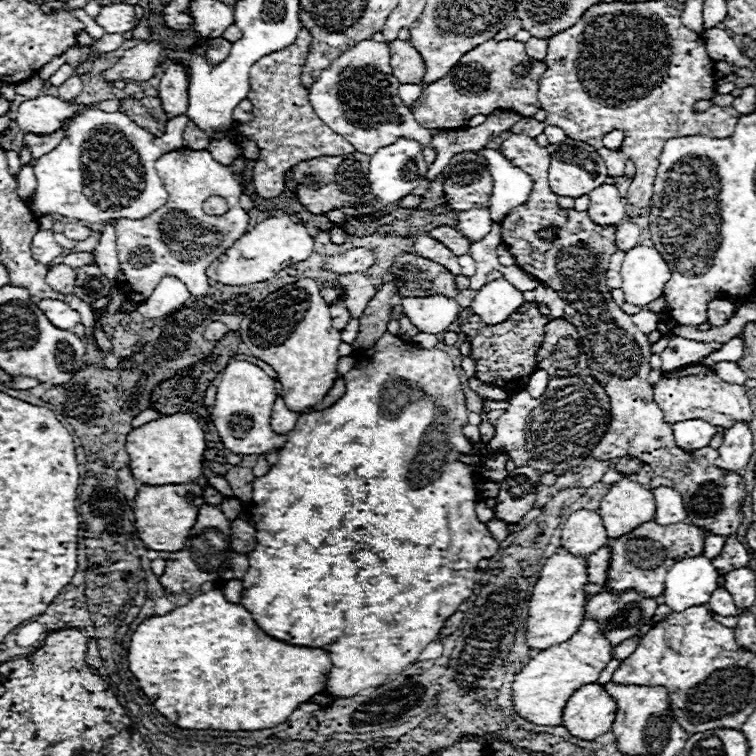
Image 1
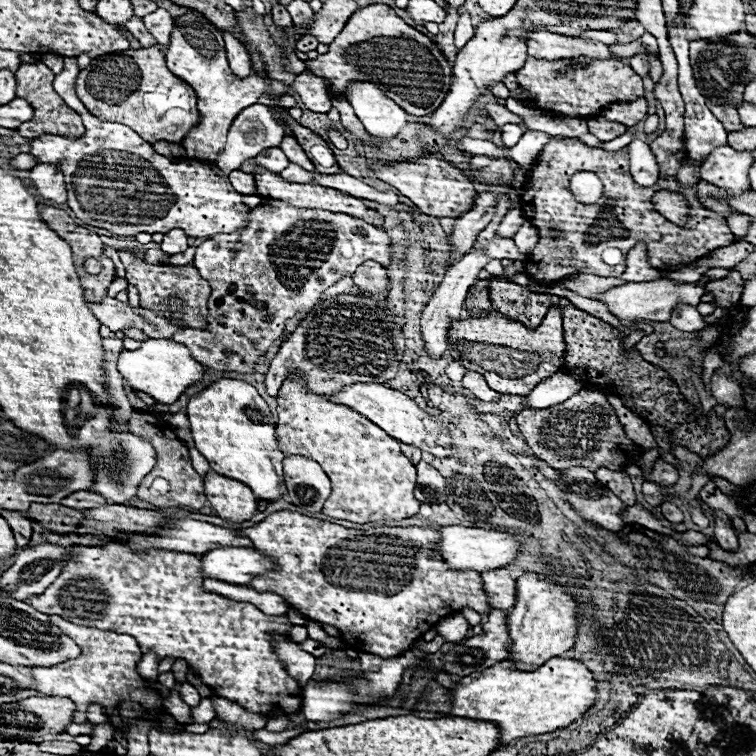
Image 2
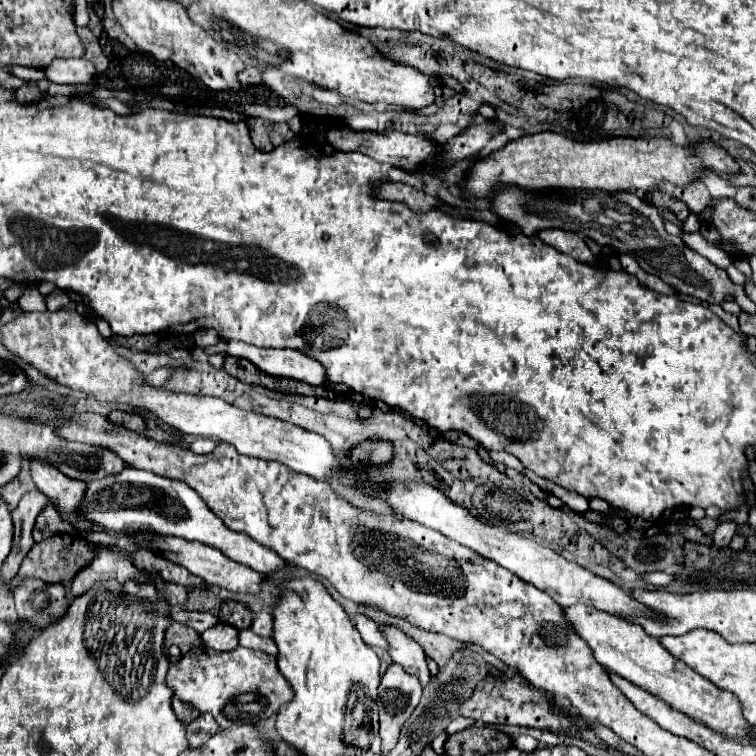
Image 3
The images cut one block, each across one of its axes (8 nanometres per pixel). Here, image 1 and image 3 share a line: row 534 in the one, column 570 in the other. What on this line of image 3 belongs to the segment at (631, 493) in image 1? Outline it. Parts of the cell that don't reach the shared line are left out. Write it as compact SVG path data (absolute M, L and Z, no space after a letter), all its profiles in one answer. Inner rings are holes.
M584 606L564 608L564 614L568 616L568 622L574 624L576 632L580 632L580 636L588 642L596 660L604 668L610 668L622 678L628 678L636 686L662 698L674 710L684 712L692 716L694 720L704 722L708 728L732 740L750 738L752 728L742 718L740 702L736 702L736 698L730 692L718 690L712 682L692 672L692 668L688 668L684 662L664 652L664 646L658 642L658 638L648 636L640 626L628 624L624 618L608 616L608 612L596 612L596 608L584 608Z

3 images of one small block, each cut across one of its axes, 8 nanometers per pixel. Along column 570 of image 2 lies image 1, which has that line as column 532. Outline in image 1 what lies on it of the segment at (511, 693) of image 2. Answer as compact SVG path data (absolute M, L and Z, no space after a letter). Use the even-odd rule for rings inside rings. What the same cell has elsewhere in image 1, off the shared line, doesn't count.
M586 618L570 640L542 650L516 674L512 684L512 702L516 712L538 726L560 726L568 698L584 684L598 680L600 672L612 660L612 652L614 646L602 634L600 624L594 618Z

